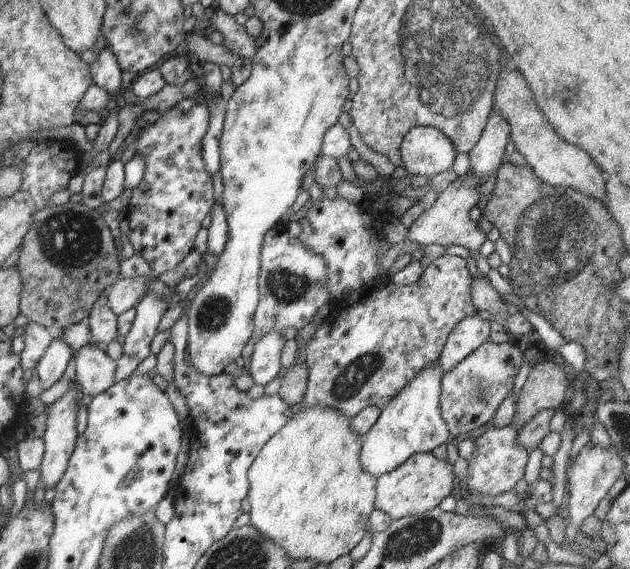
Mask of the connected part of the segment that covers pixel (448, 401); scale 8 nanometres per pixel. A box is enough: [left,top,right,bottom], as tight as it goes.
[440,341,525,438]

